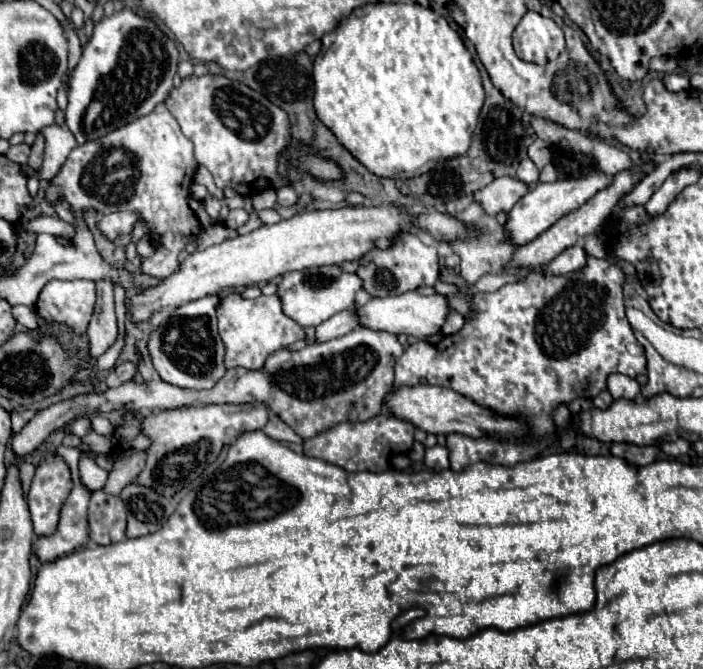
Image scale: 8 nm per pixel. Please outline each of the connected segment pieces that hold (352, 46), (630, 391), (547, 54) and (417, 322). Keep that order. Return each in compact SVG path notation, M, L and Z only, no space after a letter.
M378 2L378 4L366 4L362 8L356 8L346 20L340 22L340 26L334 32L328 32L328 34L322 36L322 50L314 58L314 110L320 118L320 122L328 130L332 130L332 134L338 138L338 142L366 170L370 170L376 176L394 178L394 180L408 180L408 178L416 178L416 176L428 172L430 168L434 168L434 164L438 160L448 160L448 158L466 154L466 150L470 148L472 132L476 128L476 120L478 120L482 104L484 104L484 88L482 88L480 72L474 64L472 54L464 46L460 34L454 28L450 28L450 24L444 16L440 16L434 10L424 8L416 2L414 4L408 4L408 2L392 2L392 4Z
M616 372L616 374L608 376L608 390L610 390L614 400L618 400L618 398L634 400L638 396L638 392L640 392L640 384L634 378Z
M526 12L514 30L514 50L522 60L546 64L564 50L564 32L552 20Z
M406 292L402 296L372 298L368 304L356 306L356 308L362 308L362 326L374 328L374 330L386 330L392 334L406 334L406 336L414 336L414 338L426 338L426 336L438 334L448 318L448 314L452 312L446 296L442 296L442 294L422 296L418 292Z

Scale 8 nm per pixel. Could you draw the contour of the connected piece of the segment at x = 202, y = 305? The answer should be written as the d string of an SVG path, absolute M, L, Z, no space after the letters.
M210 294L206 298L192 300L192 302L184 304L184 306L180 306L180 308L176 308L174 320L170 320L168 324L160 324L152 332L152 338L148 342L148 350L150 350L152 364L154 364L156 372L160 374L160 378L164 382L168 382L172 386L178 386L178 388L188 388L188 390L210 390L226 374L226 366L224 366L224 342L218 336L216 312L214 312L214 306L218 304L218 300L220 300L218 294Z

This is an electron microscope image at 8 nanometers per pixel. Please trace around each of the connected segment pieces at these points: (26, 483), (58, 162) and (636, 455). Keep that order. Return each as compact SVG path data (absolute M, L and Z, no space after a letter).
M22 462L20 464L20 480L22 480L22 492L24 492L24 498L28 498L28 490L30 490L30 482L34 478L34 472L36 468L28 462Z
M50 124L42 130L44 140L46 140L46 150L44 150L44 164L38 170L38 178L52 180L58 172L58 168L64 164L66 156L70 150L76 146L76 140L72 138L70 132L66 132L58 124Z
M612 444L610 454L628 460L636 466L646 466L656 460L658 446L636 446L636 444Z

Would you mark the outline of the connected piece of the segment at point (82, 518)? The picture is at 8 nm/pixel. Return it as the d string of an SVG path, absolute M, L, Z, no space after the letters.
M60 445L56 449L57 453L61 455L65 461L68 463L71 471L71 477L73 481L72 490L66 498L66 502L62 504L62 510L60 510L60 522L56 526L56 530L48 536L36 536L34 540L34 554L38 556L38 560L42 564L46 562L54 562L56 558L62 558L70 552L74 552L76 548L84 546L88 542L88 522L86 522L86 510L88 510L88 500L90 500L90 494L86 492L86 488L82 486L82 482L79 476L78 462L81 449L79 448L69 448L64 445Z

